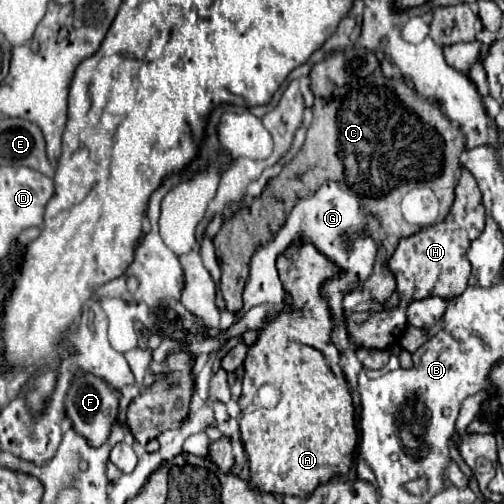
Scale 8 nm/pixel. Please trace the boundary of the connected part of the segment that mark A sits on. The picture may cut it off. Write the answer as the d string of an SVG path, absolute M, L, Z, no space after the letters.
M294 245L288 247L286 253L278 259L278 271L286 291L292 295L292 305L284 309L284 313L274 317L268 327L260 331L258 341L250 347L248 359L244 361L246 375L242 379L240 405L250 405L258 389L266 383L274 385L282 397L276 407L244 413L240 417L240 433L250 467L248 485L270 495L292 495L306 499L320 483L328 483L332 477L342 477L350 471L359 432L354 421L354 407L348 383L338 365L340 353L330 343L330 311L320 295L322 283L330 277L336 277L336 265L328 263L328 259L324 259L324 255L320 255L312 245Z

